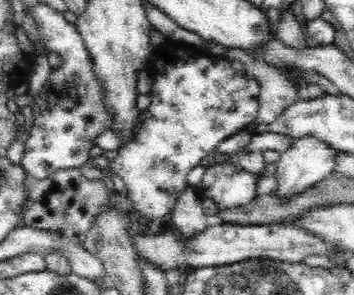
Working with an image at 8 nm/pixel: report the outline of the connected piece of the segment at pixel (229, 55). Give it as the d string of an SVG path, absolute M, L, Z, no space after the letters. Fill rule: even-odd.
M208 42L209 54L218 55L228 62L238 60L244 65L247 76L252 77L258 83L258 113L260 123L273 124L276 118L284 113L292 104L295 104L298 96L296 84L292 84L282 70L270 66L252 54L242 51L241 48L226 48L218 44Z

